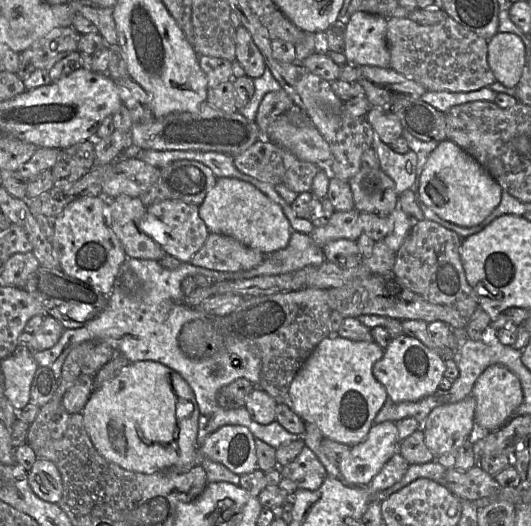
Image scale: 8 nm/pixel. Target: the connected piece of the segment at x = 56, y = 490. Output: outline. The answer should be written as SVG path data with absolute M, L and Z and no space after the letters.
M37 459L28 472L33 492L42 500L58 503L63 493L63 481L57 466L48 459Z

